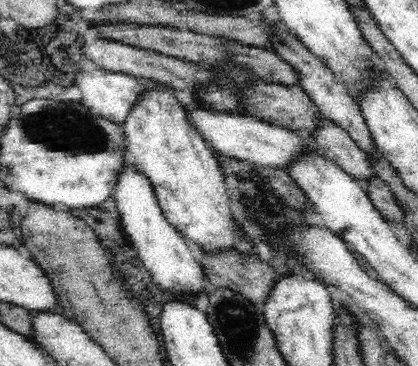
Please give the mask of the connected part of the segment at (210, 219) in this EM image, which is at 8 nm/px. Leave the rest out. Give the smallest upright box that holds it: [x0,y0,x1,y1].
[122,78,254,254]

